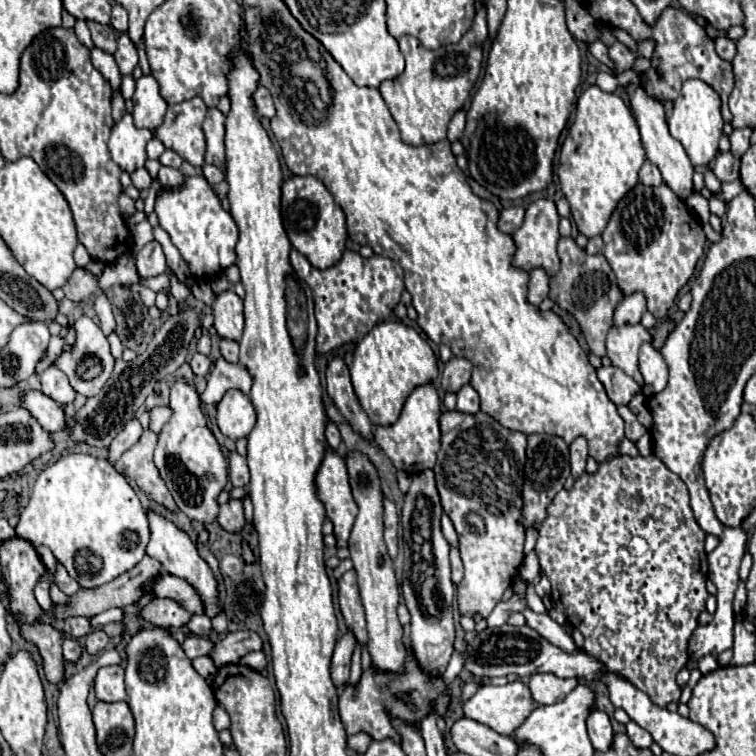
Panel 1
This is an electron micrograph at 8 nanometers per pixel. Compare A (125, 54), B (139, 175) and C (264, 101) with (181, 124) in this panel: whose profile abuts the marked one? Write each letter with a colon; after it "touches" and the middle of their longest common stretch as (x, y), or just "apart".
A: apart
B: apart
C: apart

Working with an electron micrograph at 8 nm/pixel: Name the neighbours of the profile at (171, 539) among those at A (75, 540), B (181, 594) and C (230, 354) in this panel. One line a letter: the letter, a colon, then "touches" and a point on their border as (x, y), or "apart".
A: touches (150, 532)
B: touches (192, 585)
C: apart

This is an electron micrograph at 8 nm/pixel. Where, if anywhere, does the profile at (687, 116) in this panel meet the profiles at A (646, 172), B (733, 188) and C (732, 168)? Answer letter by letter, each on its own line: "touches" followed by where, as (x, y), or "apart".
A: apart
B: apart
C: touches (715, 159)

